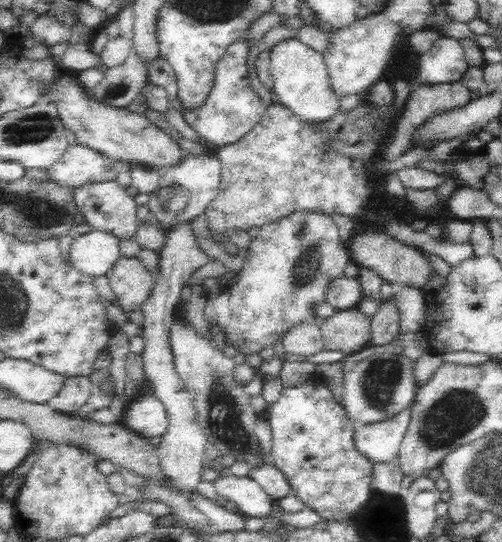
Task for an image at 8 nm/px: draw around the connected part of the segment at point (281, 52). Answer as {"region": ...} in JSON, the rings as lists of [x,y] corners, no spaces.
{"region":[[[296,35],[277,41],[269,49],[269,71],[279,102],[287,107],[303,122],[315,123],[328,121],[338,110],[339,100],[329,88],[327,67],[322,53],[309,47]]]}

